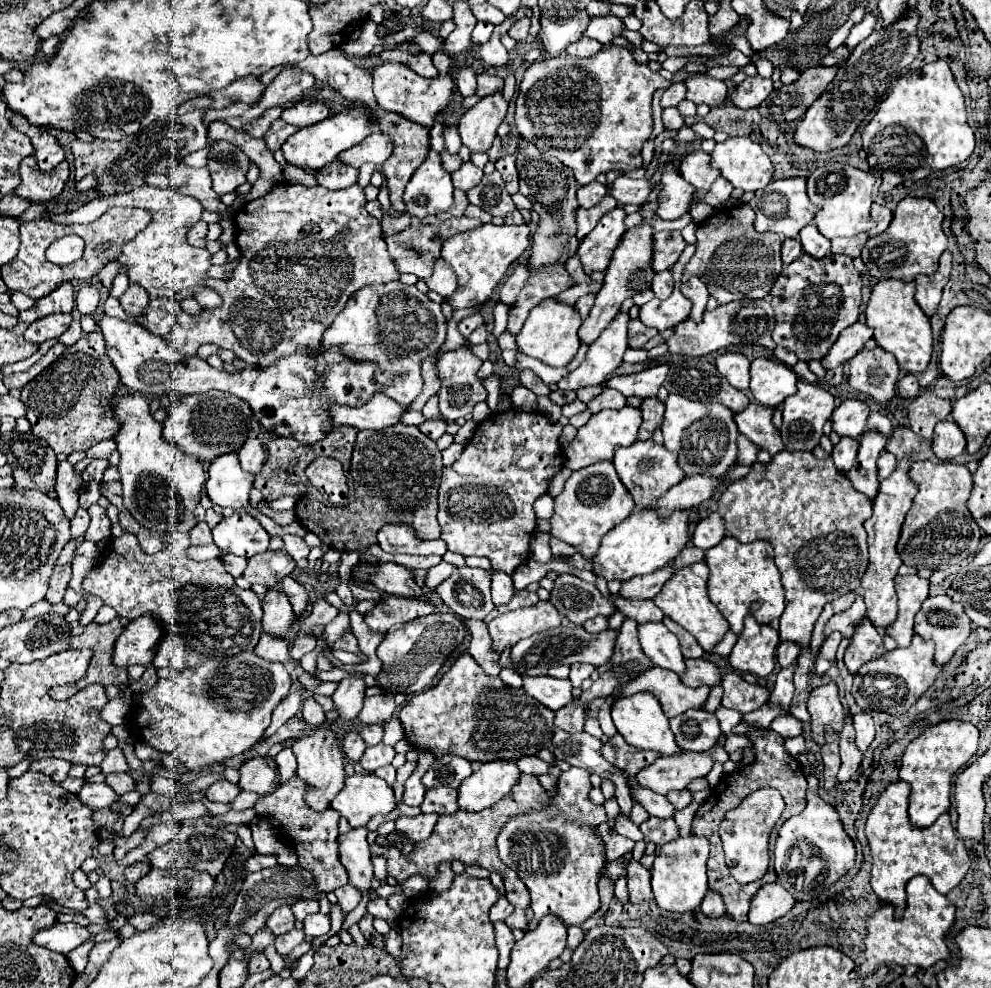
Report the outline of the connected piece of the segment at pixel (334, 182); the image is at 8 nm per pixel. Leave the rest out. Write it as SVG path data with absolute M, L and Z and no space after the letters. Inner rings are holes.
M335 159L333 163L313 171L313 177L325 189L345 189L345 187L351 187L353 183L357 183L359 169Z

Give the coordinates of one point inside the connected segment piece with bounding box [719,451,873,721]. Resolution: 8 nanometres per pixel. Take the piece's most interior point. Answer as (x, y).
(810, 513)

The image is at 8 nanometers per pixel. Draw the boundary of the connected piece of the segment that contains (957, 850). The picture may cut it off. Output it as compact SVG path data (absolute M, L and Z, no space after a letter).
M895 781L877 799L877 805L867 817L865 833L869 839L869 849L873 855L873 877L871 887L881 901L889 901L895 907L895 913L901 917L905 911L905 885L915 875L927 875L933 881L933 887L947 895L953 887L961 883L971 867L971 857L965 847L965 841L957 837L949 813L941 815L931 827L913 827L907 815L909 783Z

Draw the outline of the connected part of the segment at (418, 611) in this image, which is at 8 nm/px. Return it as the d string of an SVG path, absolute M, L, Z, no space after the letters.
M387 595L369 613L365 613L365 623L373 631L387 633L393 625L409 623L409 621L413 621L417 617L423 617L423 615L429 615L433 611L435 611L433 601L405 599L405 597Z

